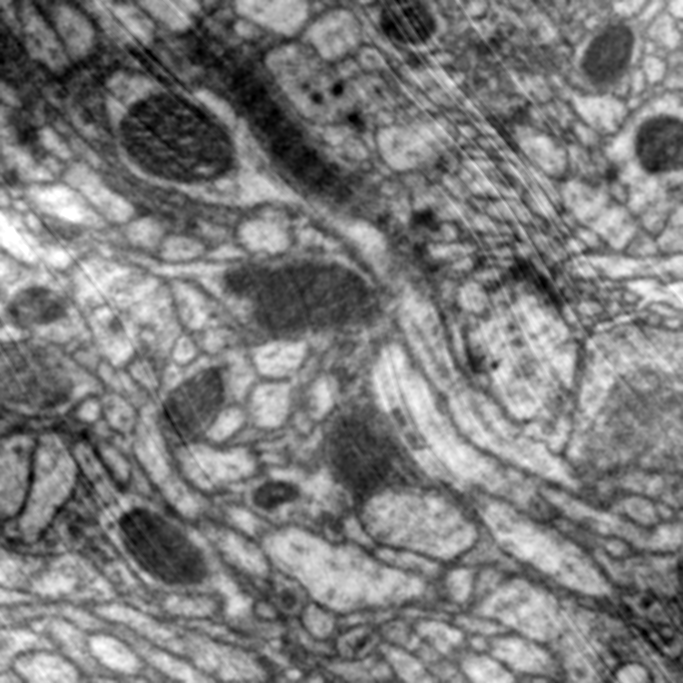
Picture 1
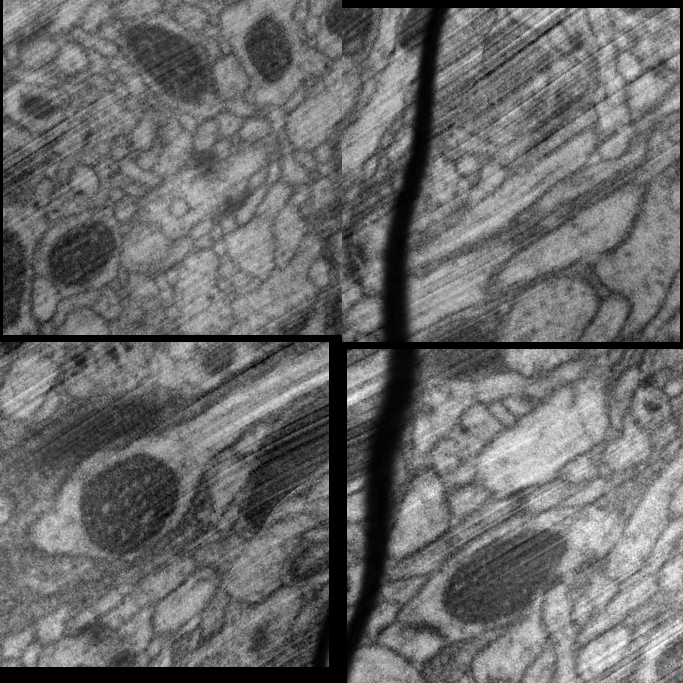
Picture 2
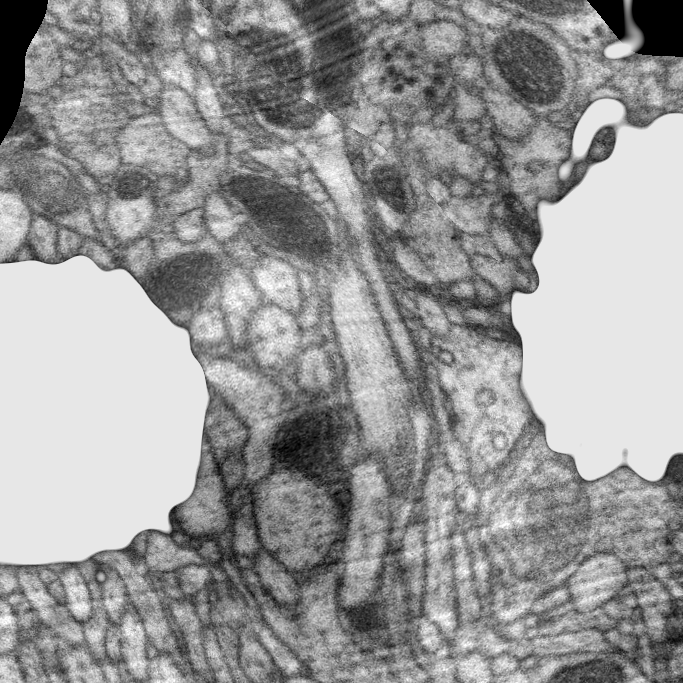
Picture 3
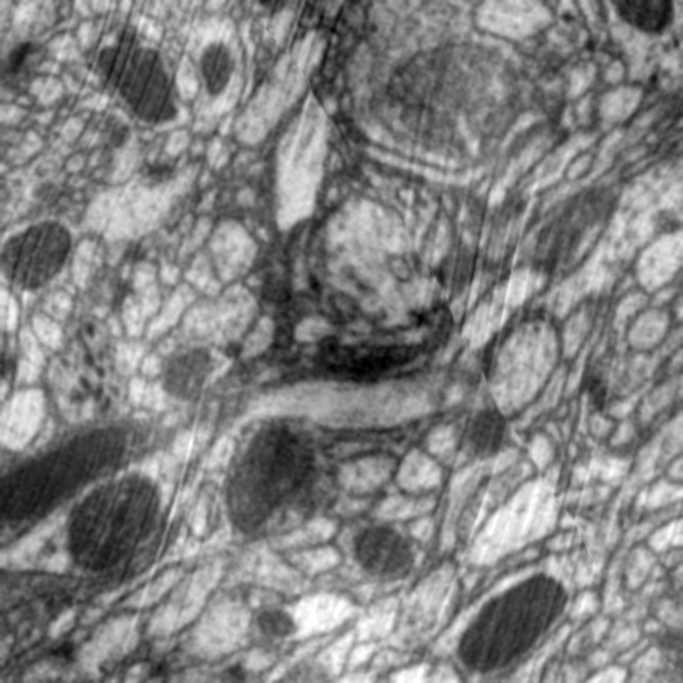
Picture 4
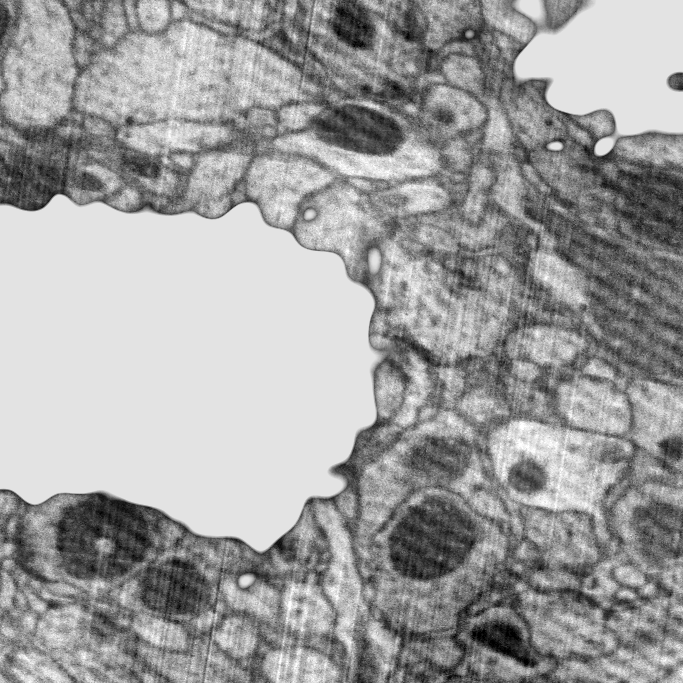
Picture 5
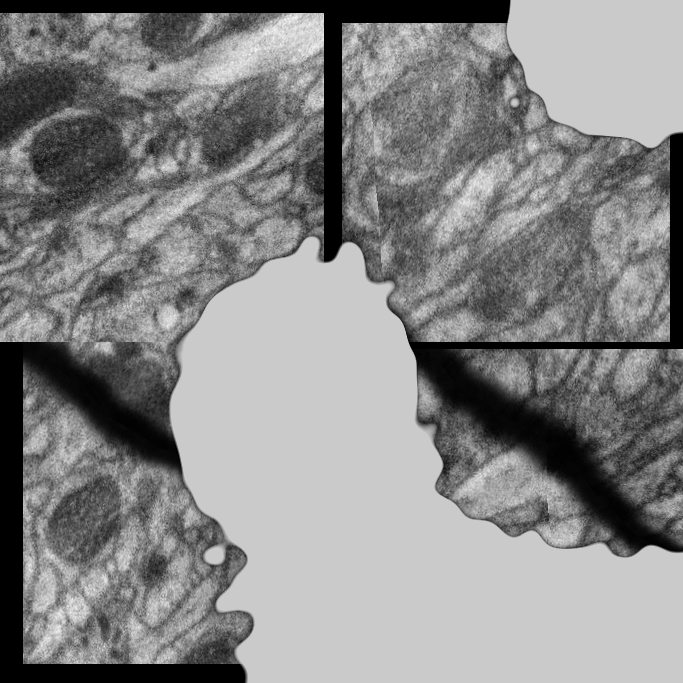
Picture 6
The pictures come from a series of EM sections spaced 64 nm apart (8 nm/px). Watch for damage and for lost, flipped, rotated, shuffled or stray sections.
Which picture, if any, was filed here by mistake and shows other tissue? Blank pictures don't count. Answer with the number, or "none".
5

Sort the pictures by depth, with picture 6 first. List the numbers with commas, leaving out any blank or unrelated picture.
6, 4, 3, 2, 1

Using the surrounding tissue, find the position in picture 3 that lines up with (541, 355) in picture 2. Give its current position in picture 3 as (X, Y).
(273, 501)

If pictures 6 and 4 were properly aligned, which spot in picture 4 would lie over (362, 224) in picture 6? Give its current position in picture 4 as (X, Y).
(383, 147)

